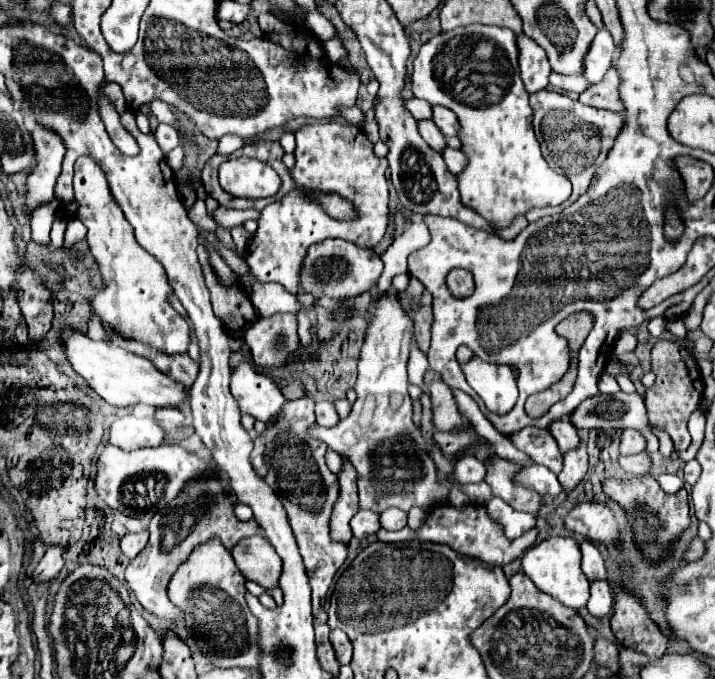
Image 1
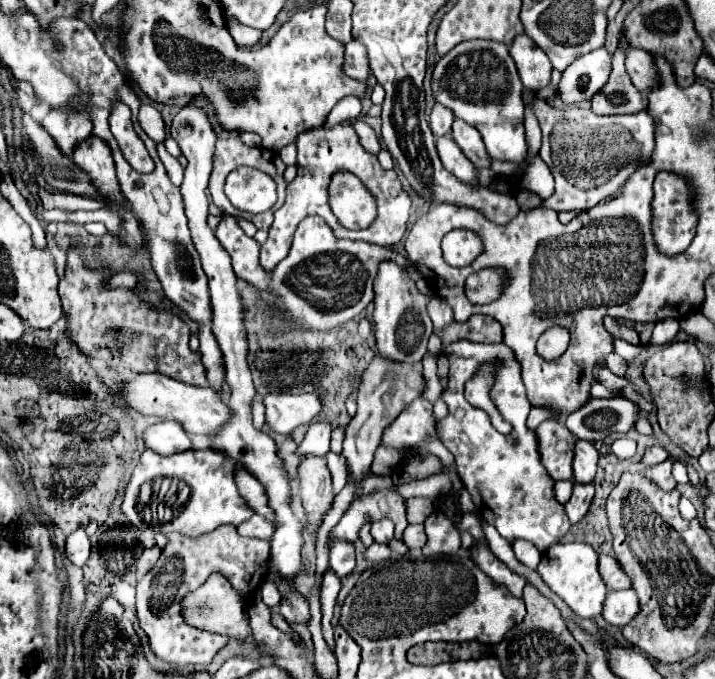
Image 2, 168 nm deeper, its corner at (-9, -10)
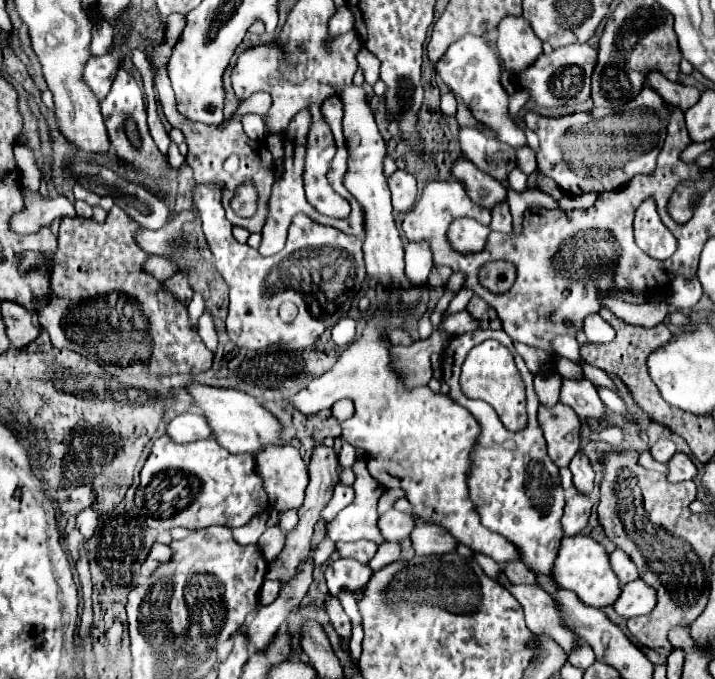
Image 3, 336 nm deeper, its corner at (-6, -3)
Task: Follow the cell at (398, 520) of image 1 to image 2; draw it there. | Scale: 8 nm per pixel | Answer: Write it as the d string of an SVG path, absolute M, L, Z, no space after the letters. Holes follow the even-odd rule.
M410 524L406 530L404 530L404 544L408 546L408 550L416 550L416 548L422 548L426 544L426 532L424 532L424 526L422 524Z

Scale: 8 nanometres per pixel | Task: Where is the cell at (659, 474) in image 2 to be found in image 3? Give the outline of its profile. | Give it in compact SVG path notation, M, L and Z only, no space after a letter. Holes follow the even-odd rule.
M675 453L671 461L667 463L667 481L669 483L687 481L687 479L693 479L695 475L697 475L697 467L685 453Z

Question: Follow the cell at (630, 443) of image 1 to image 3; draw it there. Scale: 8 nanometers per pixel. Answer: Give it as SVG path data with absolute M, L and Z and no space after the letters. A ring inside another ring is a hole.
M661 439L661 441L653 443L653 445L649 447L649 451L651 451L653 459L657 459L659 463L667 463L667 461L673 457L673 453L675 453L677 449L675 449L675 443L673 443L673 441Z

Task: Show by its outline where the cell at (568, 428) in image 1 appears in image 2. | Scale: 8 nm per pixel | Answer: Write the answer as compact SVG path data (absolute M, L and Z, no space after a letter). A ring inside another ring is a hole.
M578 440L574 448L574 482L592 484L596 476L596 462L598 462L596 448L586 440Z

